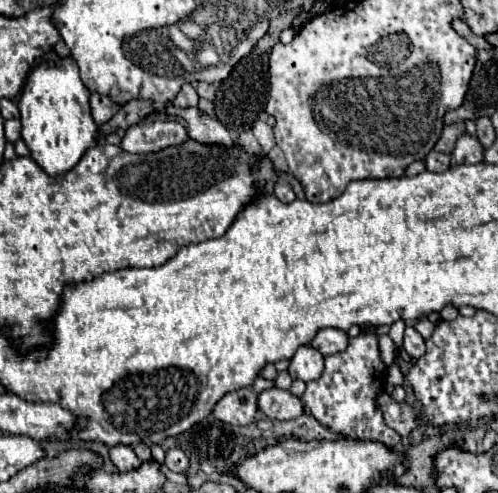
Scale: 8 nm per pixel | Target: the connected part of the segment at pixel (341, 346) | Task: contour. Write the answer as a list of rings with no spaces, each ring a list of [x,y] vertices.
[[[324,328],[324,356],[336,354],[340,350],[346,350],[348,346],[348,336],[342,330],[328,330]]]

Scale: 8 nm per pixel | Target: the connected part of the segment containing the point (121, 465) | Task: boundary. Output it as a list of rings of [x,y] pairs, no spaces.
[[[112,446],[110,452],[108,452],[108,456],[110,456],[110,462],[112,462],[120,472],[138,468],[138,466],[142,464],[130,446]]]

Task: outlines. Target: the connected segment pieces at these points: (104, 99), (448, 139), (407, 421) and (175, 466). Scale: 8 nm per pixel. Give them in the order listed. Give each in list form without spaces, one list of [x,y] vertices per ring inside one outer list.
[[[92,94],[92,96],[90,96],[90,104],[92,104],[94,120],[96,120],[98,124],[108,122],[108,120],[122,108],[122,104],[114,102],[114,100],[108,98],[108,96],[100,96],[100,94]]]
[[[454,122],[454,124],[450,124],[450,126],[444,126],[444,130],[442,130],[442,136],[440,136],[440,140],[436,142],[436,150],[438,152],[452,152],[454,150],[454,144],[456,144],[456,140],[458,140],[458,136],[462,136],[466,132],[466,126],[464,126],[464,122]]]
[[[380,392],[378,398],[376,398],[376,404],[382,410],[384,422],[390,428],[394,428],[400,436],[408,436],[412,432],[412,428],[418,424],[416,412],[408,404],[404,404],[404,402],[402,404],[394,402],[388,392]]]
[[[172,448],[166,452],[166,462],[164,462],[172,472],[184,472],[188,468],[188,458],[180,448]]]

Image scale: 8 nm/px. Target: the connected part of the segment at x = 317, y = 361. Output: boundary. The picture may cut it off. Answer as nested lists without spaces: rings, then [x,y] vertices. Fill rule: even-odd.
[[[300,346],[290,360],[288,374],[292,380],[310,382],[318,378],[318,374],[322,374],[322,362],[324,362],[324,356],[318,350],[310,346]]]

